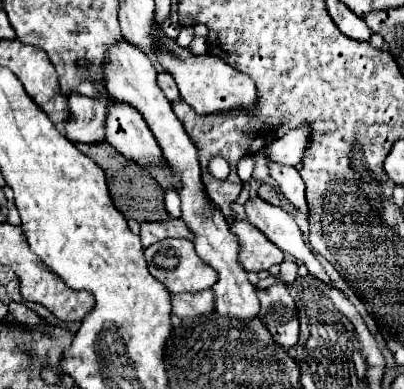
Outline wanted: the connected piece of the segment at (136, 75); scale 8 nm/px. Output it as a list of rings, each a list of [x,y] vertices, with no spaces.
[[[121,41],[117,47],[109,51],[107,57],[107,91],[117,101],[127,101],[127,105],[139,109],[143,119],[147,121],[147,127],[155,135],[167,163],[171,165],[171,171],[179,179],[179,195],[181,195],[181,219],[187,223],[187,227],[193,231],[193,243],[197,255],[211,265],[219,279],[213,287],[215,293],[215,311],[221,317],[233,317],[239,321],[249,321],[251,317],[257,317],[259,313],[259,299],[257,289],[249,285],[247,271],[239,265],[239,241],[231,233],[227,219],[219,211],[219,207],[207,197],[205,185],[201,181],[201,167],[197,159],[197,149],[193,141],[187,137],[181,121],[175,117],[171,101],[163,97],[163,91],[157,85],[157,71],[151,65],[149,57],[141,53],[137,47],[133,47],[129,41]]]

